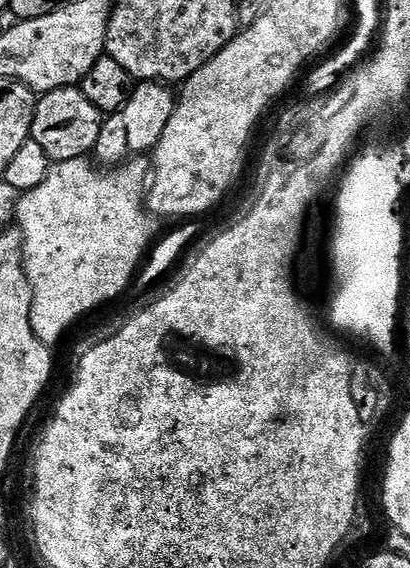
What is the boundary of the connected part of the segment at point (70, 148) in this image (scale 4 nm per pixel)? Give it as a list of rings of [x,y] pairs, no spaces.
[[[79,86],[45,91],[36,100],[30,138],[42,145],[46,157],[51,159],[53,164],[83,159],[95,152],[98,133],[102,133],[104,121],[105,116],[94,105],[90,105],[90,101],[86,101]]]

